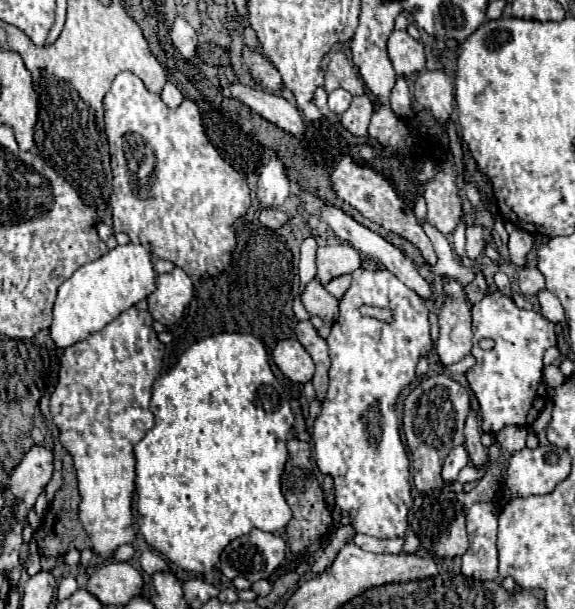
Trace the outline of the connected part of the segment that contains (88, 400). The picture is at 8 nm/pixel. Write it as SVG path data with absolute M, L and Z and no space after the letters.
M135 306L123 312L117 320L105 326L101 332L91 334L87 340L65 348L61 356L57 386L49 398L49 410L53 422L59 428L59 440L69 450L75 462L81 504L79 520L85 526L93 542L93 550L101 556L113 556L113 550L121 544L135 540L131 502L135 494L135 454L133 446L153 428L153 414L149 410L149 400L153 392L153 382L161 372L165 346L159 342L153 330L153 316L147 310L137 310Z

